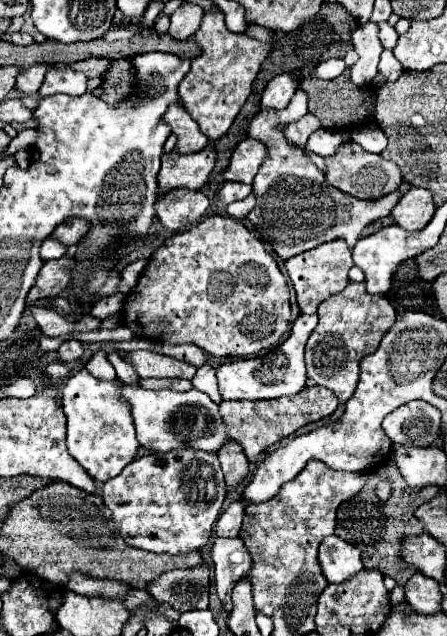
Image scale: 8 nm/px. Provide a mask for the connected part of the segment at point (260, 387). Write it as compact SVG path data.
M300 315L290 331L290 337L280 343L276 349L268 351L266 355L252 357L252 359L238 359L232 363L224 363L216 367L220 395L224 399L276 399L282 395L300 393L306 387L306 365L304 365L304 347L318 323L316 315Z

